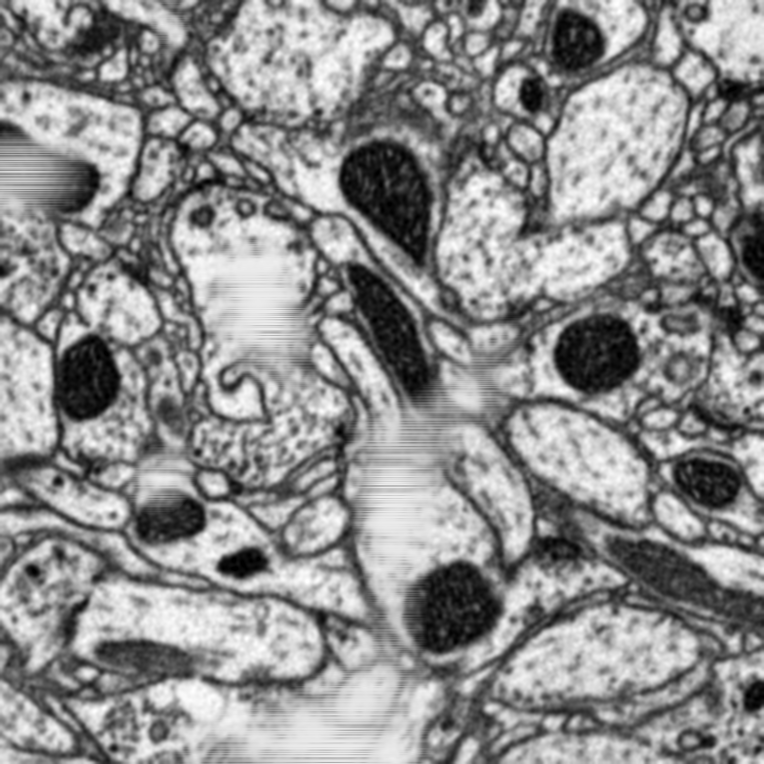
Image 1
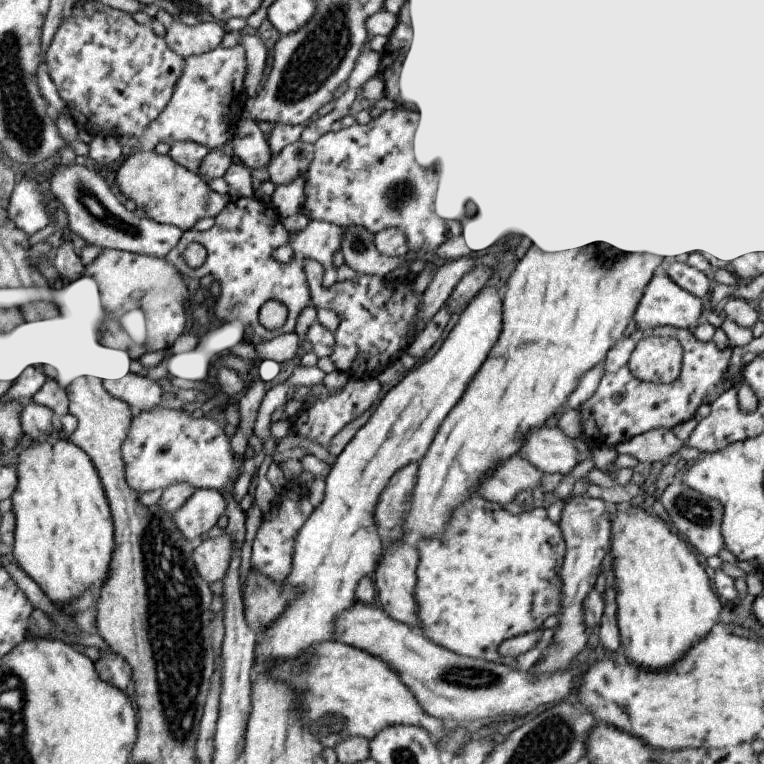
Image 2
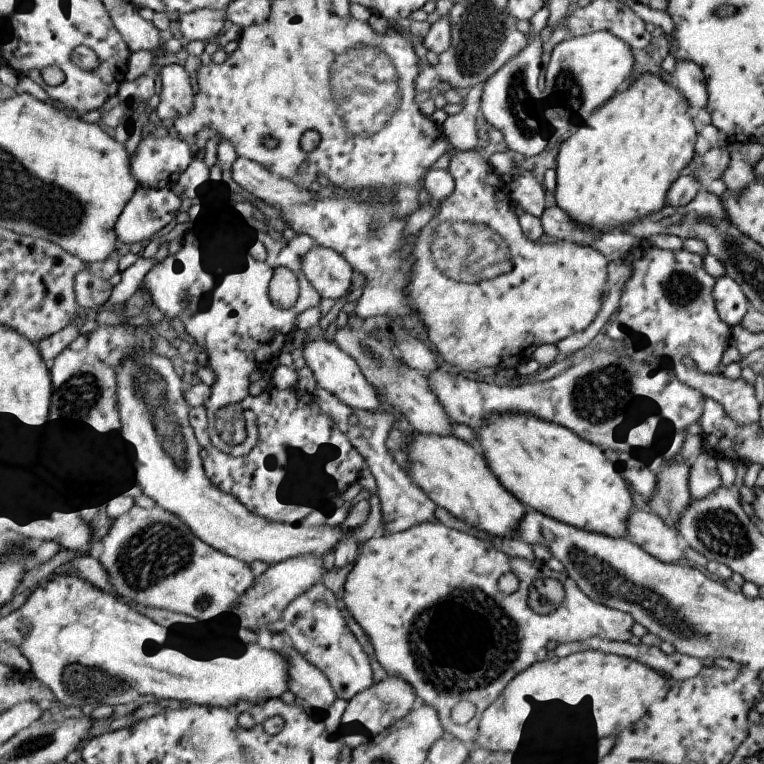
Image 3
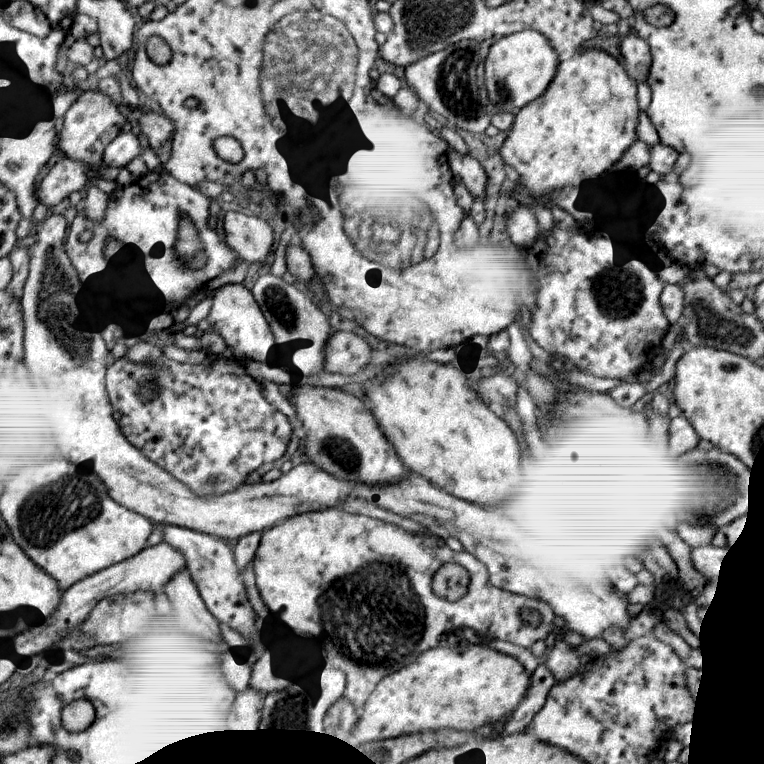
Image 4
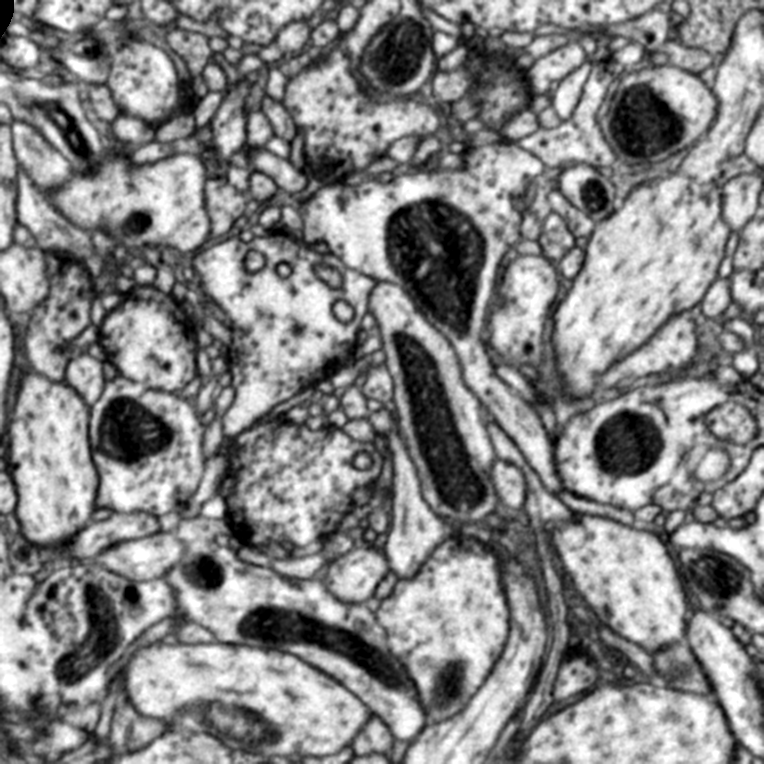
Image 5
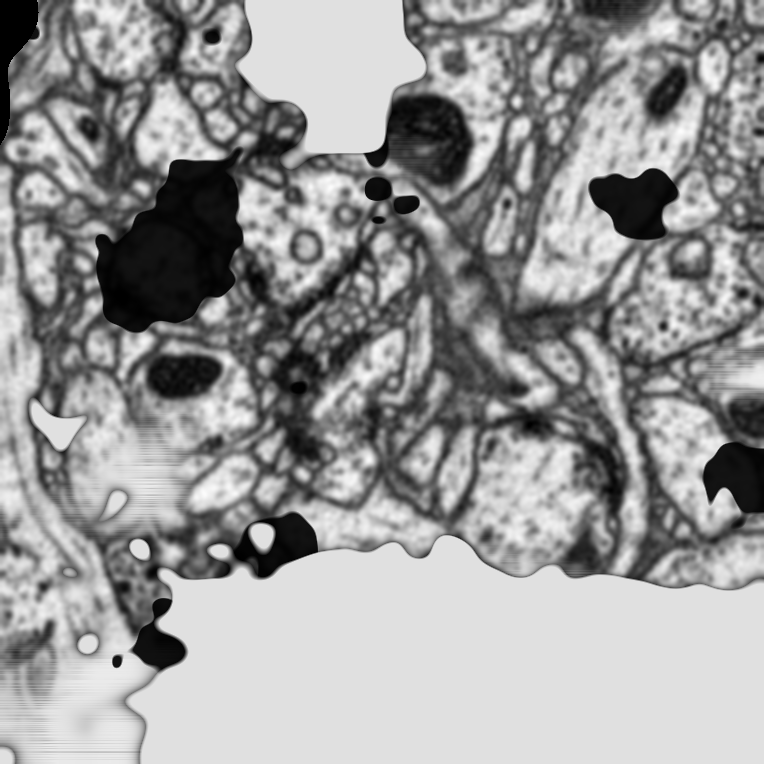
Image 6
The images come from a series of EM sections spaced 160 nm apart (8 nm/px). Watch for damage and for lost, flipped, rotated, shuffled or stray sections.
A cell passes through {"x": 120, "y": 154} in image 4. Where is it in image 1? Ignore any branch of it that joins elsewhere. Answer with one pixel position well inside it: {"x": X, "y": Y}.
{"x": 199, "y": 138}

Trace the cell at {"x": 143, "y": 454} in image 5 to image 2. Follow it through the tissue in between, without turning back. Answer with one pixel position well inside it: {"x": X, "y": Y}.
{"x": 164, "y": 447}

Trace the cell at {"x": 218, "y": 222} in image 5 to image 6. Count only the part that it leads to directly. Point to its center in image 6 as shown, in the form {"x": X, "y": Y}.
{"x": 220, "y": 126}

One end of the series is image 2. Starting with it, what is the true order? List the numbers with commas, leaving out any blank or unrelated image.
2, 6, 5, 1, 3, 4

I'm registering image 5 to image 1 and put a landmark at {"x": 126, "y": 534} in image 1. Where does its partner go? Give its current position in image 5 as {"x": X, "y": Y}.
{"x": 140, "y": 581}

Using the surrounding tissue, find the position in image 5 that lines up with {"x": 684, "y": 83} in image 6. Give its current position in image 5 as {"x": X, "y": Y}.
{"x": 702, "y": 234}

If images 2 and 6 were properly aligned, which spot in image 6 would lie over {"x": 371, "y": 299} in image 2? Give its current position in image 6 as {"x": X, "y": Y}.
{"x": 407, "y": 231}

